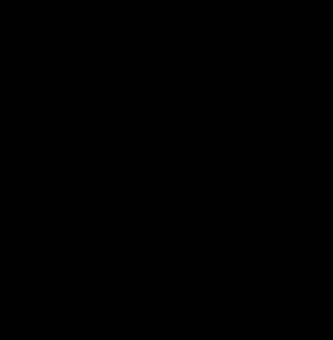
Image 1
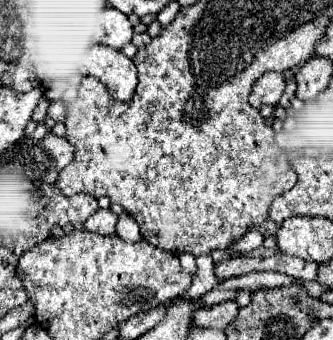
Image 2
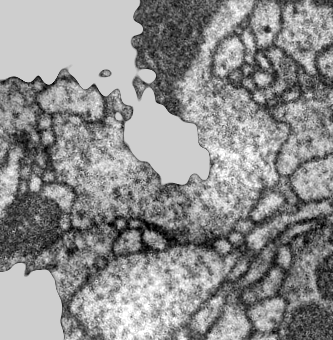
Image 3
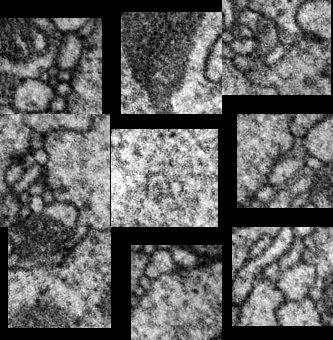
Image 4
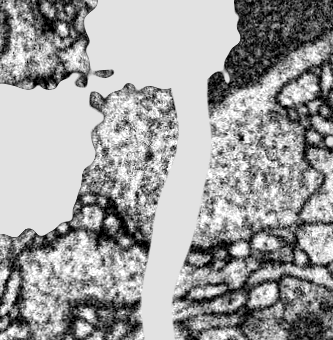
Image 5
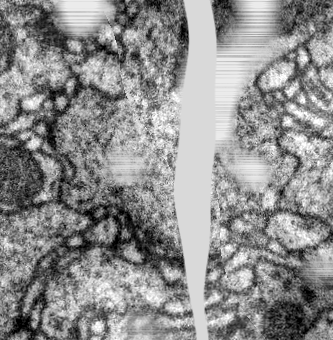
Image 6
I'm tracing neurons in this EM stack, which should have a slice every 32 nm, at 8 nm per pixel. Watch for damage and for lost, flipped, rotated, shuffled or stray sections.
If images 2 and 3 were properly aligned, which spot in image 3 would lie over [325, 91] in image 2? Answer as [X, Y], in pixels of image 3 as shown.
[281, 35]

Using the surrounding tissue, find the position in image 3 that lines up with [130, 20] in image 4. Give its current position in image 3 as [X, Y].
[147, 3]

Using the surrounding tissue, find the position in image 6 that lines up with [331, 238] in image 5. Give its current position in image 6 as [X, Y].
[303, 224]

